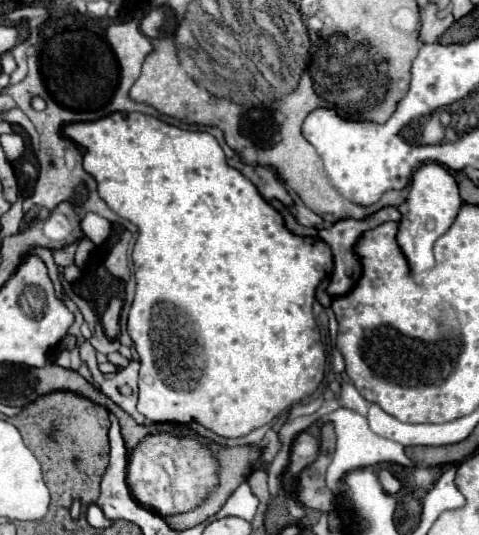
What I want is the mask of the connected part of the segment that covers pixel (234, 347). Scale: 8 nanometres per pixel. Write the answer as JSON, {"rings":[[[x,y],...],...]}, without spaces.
{"rings":[[[113,112],[103,120],[95,120],[91,124],[67,124],[63,128],[63,136],[73,140],[83,150],[83,170],[91,174],[97,182],[99,196],[107,202],[107,206],[119,214],[121,218],[133,222],[137,226],[137,242],[133,248],[133,266],[135,266],[135,300],[129,310],[127,332],[137,348],[141,370],[139,370],[139,404],[137,410],[149,422],[175,422],[189,424],[199,422],[201,426],[213,430],[223,438],[241,438],[249,432],[269,424],[289,406],[309,398],[323,380],[325,368],[325,350],[321,344],[321,336],[313,318],[313,300],[315,288],[323,278],[331,275],[333,256],[331,248],[317,238],[297,236],[289,232],[283,224],[283,216],[269,202],[265,202],[259,192],[255,192],[255,184],[247,180],[239,170],[231,168],[225,160],[225,154],[209,132],[199,130],[183,130],[173,124],[167,124],[155,116],[131,112],[121,114]]]}

